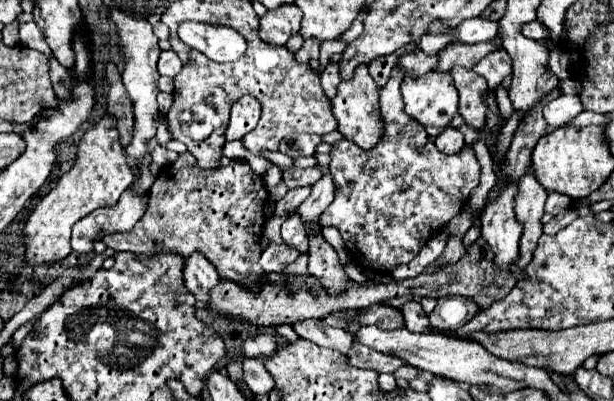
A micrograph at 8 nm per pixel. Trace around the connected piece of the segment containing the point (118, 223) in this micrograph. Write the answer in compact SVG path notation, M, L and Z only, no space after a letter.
M131 185L113 207L101 207L73 225L73 235L71 235L73 251L91 253L93 241L103 239L109 233L131 231L133 225L145 215L147 203L149 195L137 193L135 187Z

